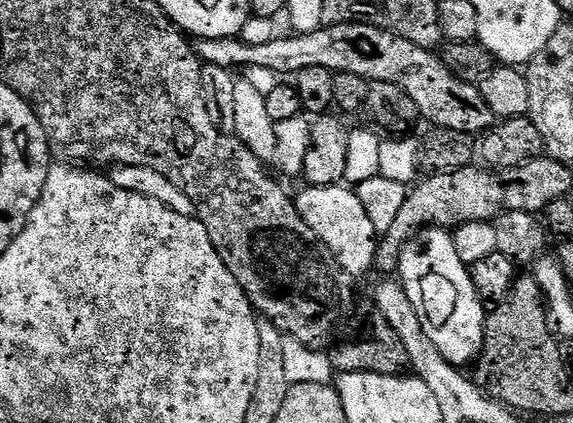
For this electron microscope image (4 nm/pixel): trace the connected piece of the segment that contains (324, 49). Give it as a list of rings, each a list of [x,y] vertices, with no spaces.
[[[372,22],[330,24],[313,32],[288,34],[285,40],[275,38],[262,46],[247,45],[234,36],[197,39],[194,49],[204,64],[229,70],[261,68],[277,74],[295,74],[310,66],[322,66],[334,74],[356,74],[369,82],[390,82],[414,98],[414,106],[418,106],[421,117],[428,119],[432,128],[479,134],[497,123],[498,117],[486,106],[479,87],[454,78],[435,51],[414,46],[414,42],[406,42],[406,38],[395,32],[376,26]]]

